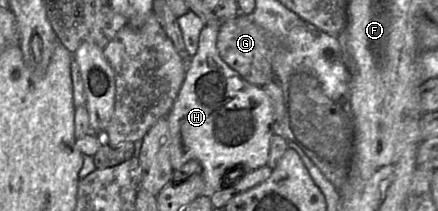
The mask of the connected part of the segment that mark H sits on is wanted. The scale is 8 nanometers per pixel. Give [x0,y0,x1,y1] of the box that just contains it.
[167,21,274,193]

